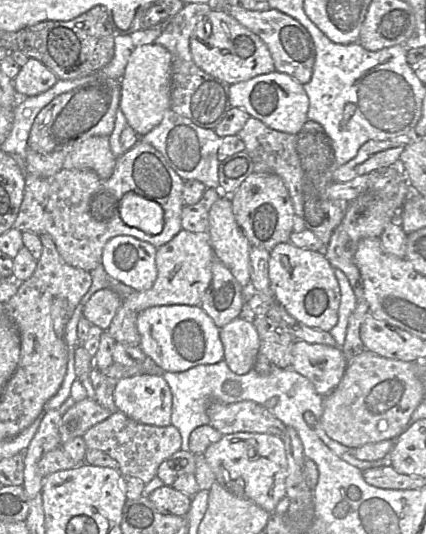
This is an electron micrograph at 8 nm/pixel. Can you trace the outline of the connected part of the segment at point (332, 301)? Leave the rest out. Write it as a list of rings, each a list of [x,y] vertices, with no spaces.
[[[290,242],[278,243],[269,253],[268,274],[275,300],[297,321],[329,332],[338,321],[341,293],[326,256],[320,251],[302,249]]]

